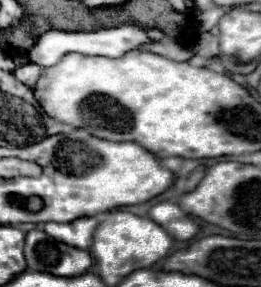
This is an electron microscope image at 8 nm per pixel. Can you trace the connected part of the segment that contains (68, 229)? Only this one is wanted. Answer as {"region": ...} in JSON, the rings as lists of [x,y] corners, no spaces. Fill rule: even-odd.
{"region":[[[82,217],[72,223],[46,223],[44,231],[56,241],[64,241],[66,245],[78,249],[90,249],[92,233],[96,233],[96,225],[100,221],[96,217]]]}

